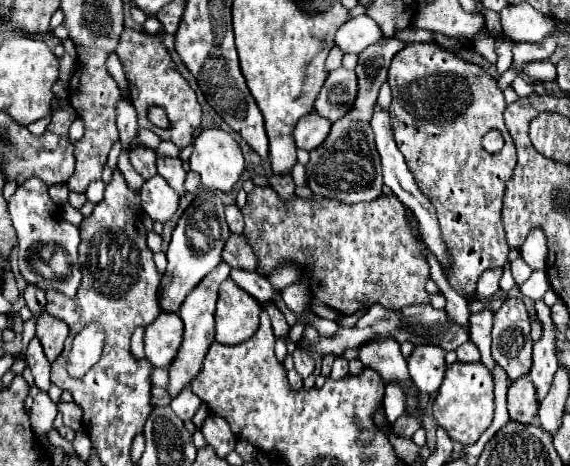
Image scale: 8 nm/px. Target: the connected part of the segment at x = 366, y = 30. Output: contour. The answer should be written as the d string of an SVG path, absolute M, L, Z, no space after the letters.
M358 16L346 22L338 32L336 32L336 46L340 46L344 52L356 52L360 54L364 48L374 44L376 40L382 40L384 34L378 28L376 22L372 22L370 16Z

